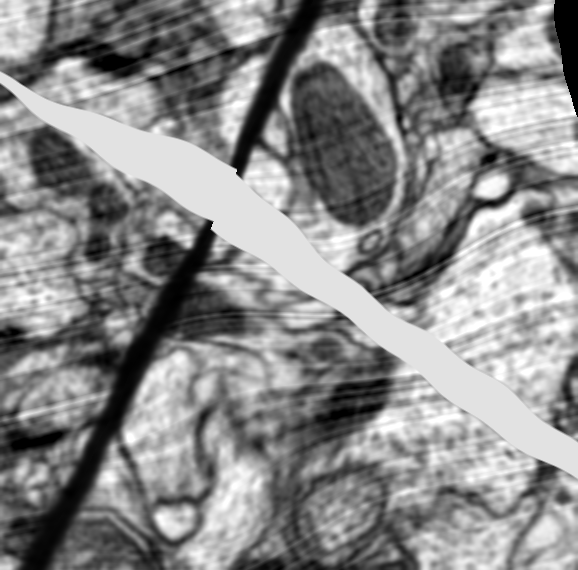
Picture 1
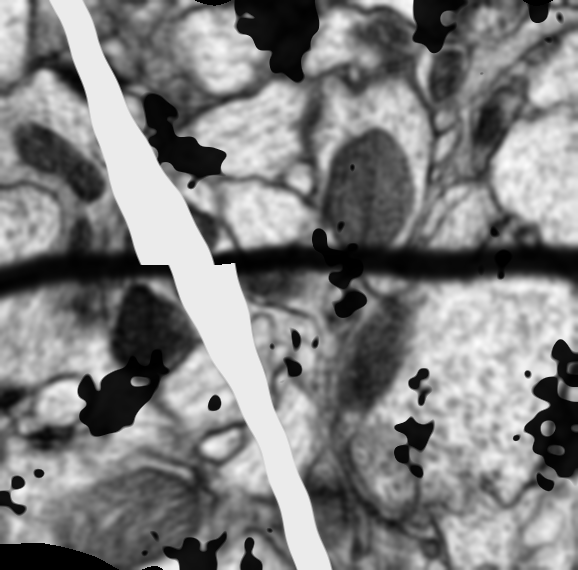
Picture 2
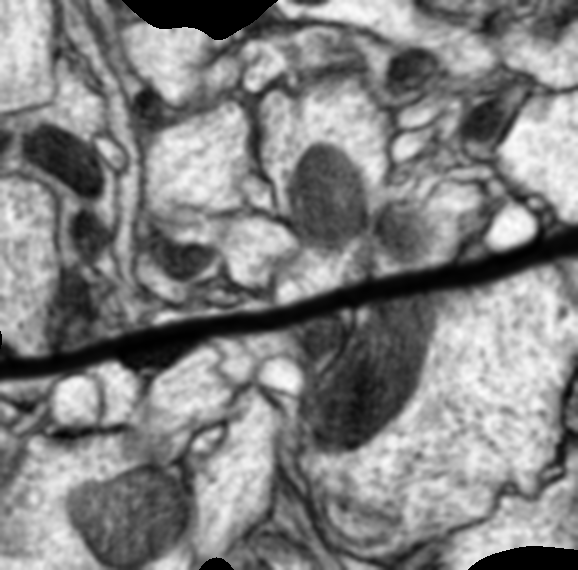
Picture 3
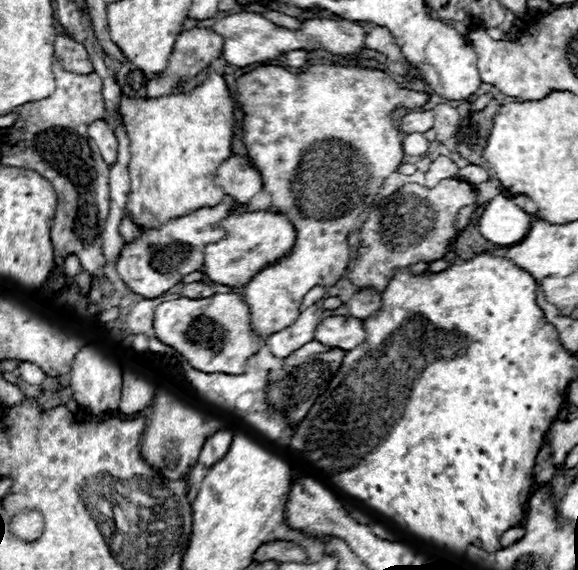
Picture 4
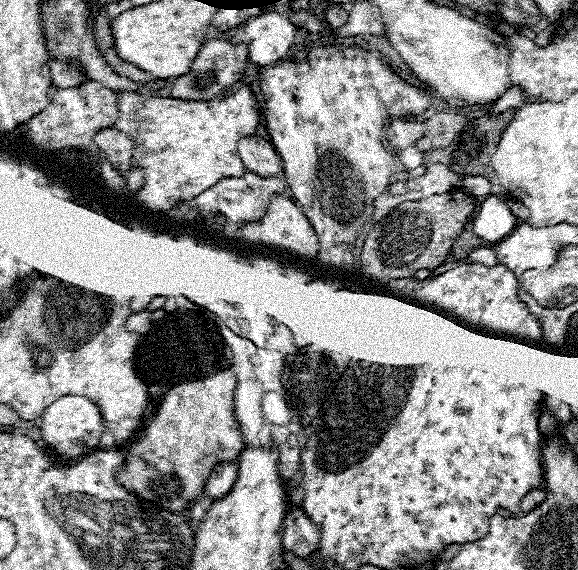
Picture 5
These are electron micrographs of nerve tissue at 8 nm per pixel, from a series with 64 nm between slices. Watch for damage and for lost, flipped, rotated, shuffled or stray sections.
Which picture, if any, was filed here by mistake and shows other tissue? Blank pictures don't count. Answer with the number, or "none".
none

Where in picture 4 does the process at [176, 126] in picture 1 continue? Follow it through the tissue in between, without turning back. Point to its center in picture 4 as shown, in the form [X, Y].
[103, 135]

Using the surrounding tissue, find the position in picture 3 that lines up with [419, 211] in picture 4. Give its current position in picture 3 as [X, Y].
[417, 223]

